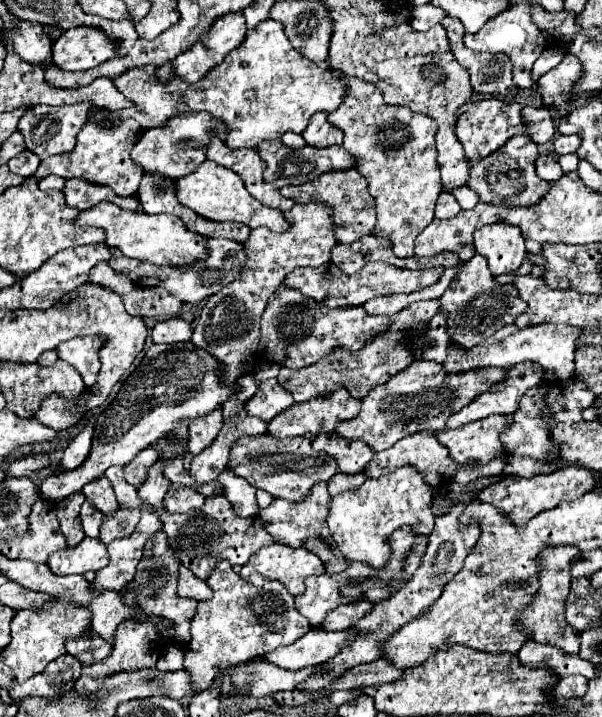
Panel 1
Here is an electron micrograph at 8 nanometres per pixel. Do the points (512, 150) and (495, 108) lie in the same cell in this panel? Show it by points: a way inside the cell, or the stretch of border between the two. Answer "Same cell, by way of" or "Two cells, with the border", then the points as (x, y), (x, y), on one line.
Two cells, with the border (471, 165), (479, 162), (481, 159), (486, 159), (491, 153), (498, 151), (511, 137), (526, 134)

